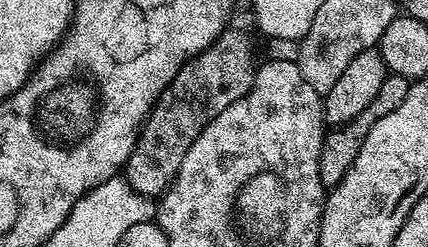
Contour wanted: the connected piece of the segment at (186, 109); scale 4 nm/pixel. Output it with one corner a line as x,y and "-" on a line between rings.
226,27
201,53
186,61
171,83
159,95
137,134
131,155
125,160
124,180
140,196
160,198
173,184
183,163
183,155
195,139
235,99
243,99
255,83
259,58
253,50
253,37
245,29

